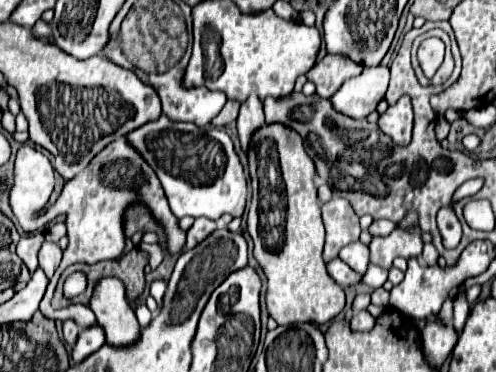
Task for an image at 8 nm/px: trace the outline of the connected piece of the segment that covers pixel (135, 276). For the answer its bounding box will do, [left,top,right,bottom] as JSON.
[53,248,147,308]

